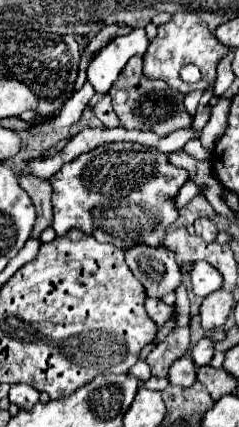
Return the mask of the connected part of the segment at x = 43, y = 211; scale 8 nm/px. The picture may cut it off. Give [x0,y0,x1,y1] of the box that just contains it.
[19,176,53,238]

